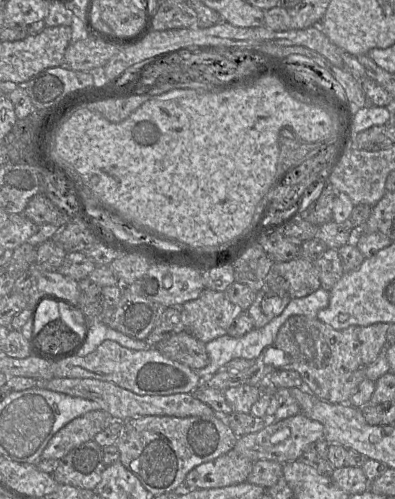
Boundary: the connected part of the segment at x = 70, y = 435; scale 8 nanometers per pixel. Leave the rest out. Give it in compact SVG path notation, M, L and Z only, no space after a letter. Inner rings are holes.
M101 409L87 412L71 420L50 439L40 456L40 461L61 459L74 447L93 440L112 421L113 418Z

